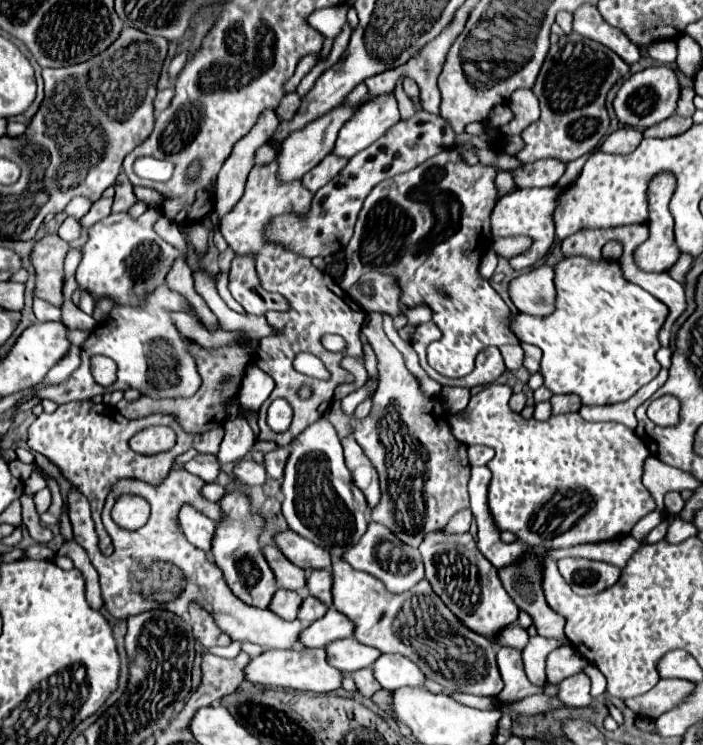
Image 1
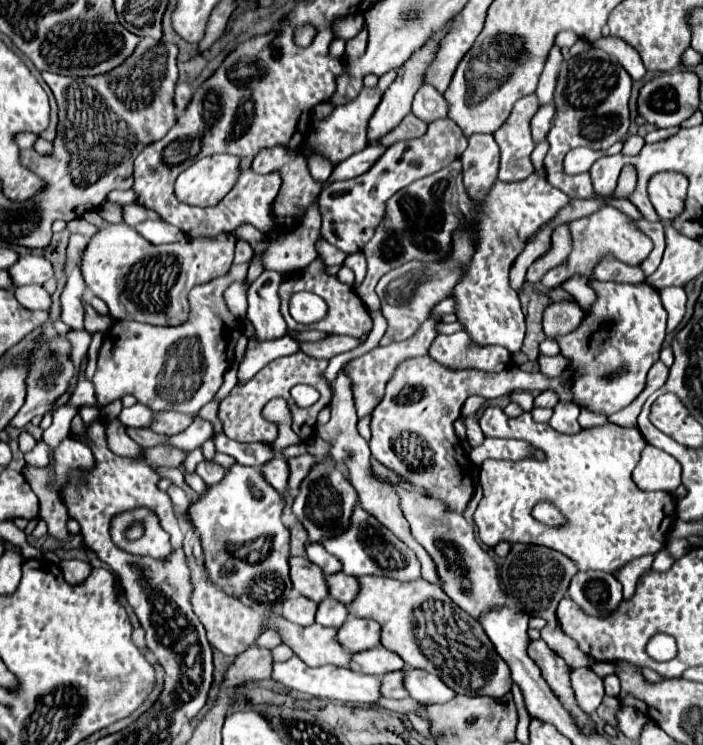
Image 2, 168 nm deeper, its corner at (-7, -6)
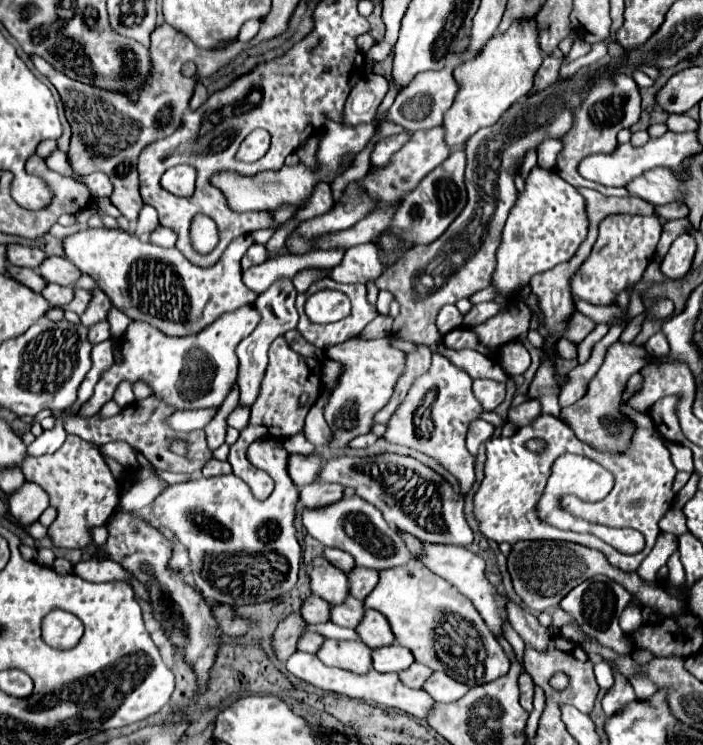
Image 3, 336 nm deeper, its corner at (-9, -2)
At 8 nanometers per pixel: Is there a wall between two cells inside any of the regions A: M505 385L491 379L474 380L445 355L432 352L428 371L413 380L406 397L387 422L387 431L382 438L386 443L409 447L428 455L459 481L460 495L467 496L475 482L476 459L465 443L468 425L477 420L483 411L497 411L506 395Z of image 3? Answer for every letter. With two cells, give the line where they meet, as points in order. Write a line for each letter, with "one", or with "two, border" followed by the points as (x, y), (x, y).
A: two, border (474, 380), (471, 383), (471, 392), (484, 410)

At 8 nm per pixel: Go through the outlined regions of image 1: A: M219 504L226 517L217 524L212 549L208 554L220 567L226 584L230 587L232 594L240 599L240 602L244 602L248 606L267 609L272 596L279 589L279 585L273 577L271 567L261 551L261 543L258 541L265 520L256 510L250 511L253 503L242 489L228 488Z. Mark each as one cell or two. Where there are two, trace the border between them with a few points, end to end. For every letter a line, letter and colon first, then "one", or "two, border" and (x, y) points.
A: one

